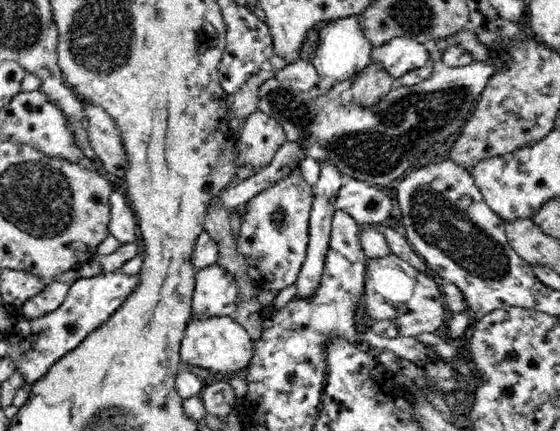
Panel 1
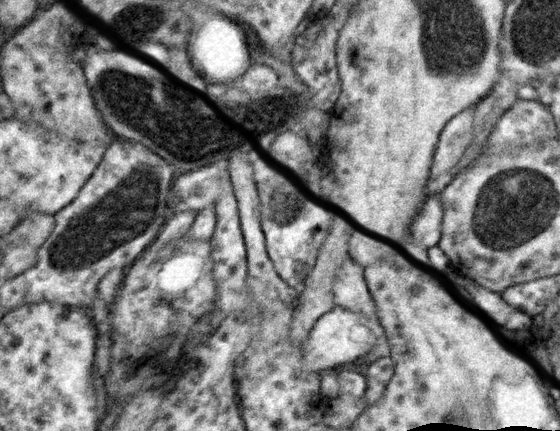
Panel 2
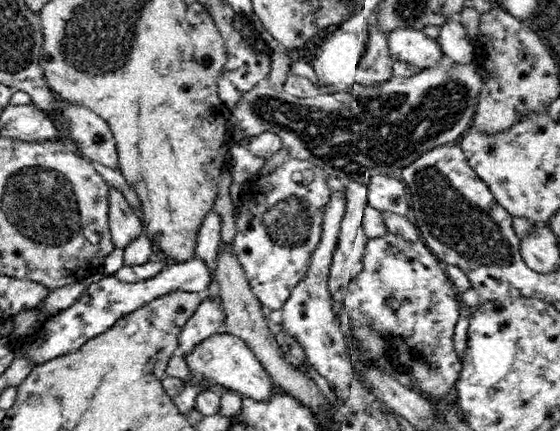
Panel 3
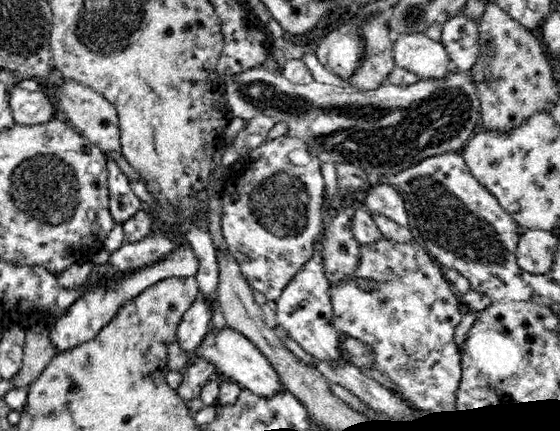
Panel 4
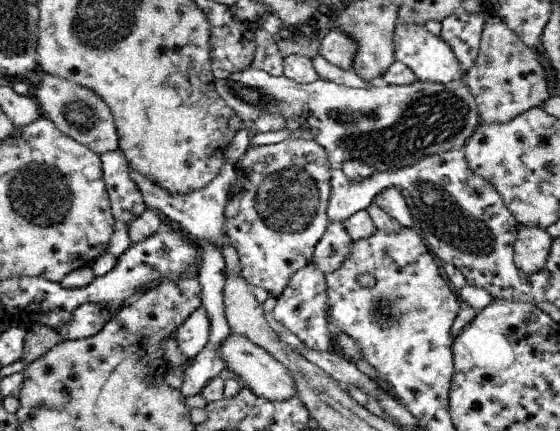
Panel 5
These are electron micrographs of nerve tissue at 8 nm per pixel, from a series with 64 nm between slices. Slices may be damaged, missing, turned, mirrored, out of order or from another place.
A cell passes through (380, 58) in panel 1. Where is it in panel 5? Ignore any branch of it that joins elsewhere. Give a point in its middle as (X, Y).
(431, 60)

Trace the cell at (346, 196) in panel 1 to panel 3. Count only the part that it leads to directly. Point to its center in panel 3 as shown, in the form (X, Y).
(385, 193)

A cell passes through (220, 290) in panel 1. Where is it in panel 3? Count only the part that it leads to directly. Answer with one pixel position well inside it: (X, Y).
(207, 321)

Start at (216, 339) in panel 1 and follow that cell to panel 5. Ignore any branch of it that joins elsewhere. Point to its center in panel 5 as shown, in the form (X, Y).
(268, 379)

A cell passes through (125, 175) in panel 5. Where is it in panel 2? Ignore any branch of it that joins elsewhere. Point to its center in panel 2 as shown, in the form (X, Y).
(424, 229)

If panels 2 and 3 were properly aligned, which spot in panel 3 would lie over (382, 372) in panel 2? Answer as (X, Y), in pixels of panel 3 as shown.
(178, 392)

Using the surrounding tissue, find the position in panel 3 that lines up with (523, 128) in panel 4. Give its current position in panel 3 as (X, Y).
(518, 117)

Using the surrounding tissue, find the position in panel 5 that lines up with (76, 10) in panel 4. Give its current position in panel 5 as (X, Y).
(68, 13)

